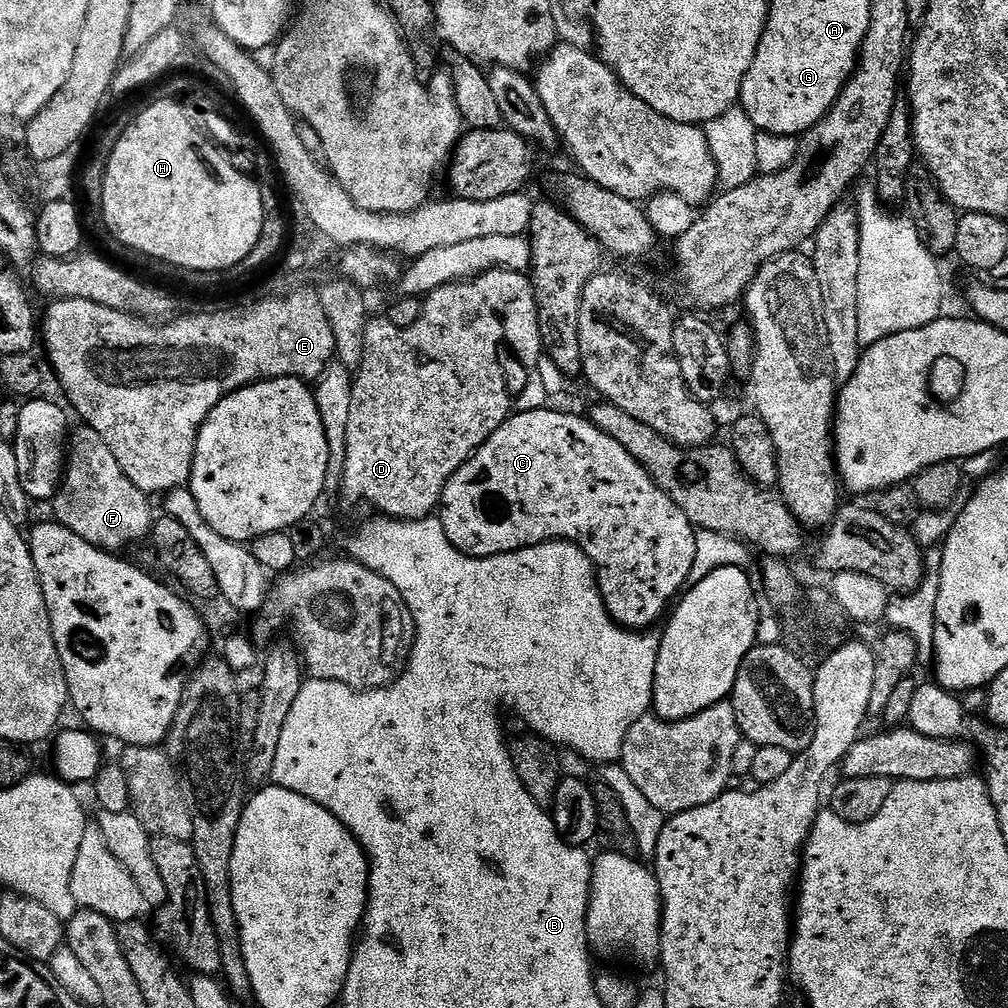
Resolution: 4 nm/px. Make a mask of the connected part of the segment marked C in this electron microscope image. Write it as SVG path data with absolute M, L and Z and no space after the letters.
M510 419L448 480L448 485L444 487L442 493L442 507L438 512L441 520L439 523L442 525L443 535L448 543L463 552L464 555L473 558L501 556L507 552L533 548L548 541L567 541L569 544L576 545L592 560L595 571L598 573L600 596L604 600L608 616L621 629L648 630L653 627L648 620L656 624L652 616L660 620L669 611L673 601L681 595L685 585L689 583L689 579L684 577L684 572L690 576L693 575L689 568L676 568L676 564L672 564L672 560L676 560L676 556L672 556L672 552L676 552L676 532L688 532L688 528L684 528L684 520L680 520L680 516L672 520L672 512L668 512L664 504L648 504L648 500L612 500L612 504L608 504L608 492L604 492L604 488L625 488L625 486L620 484L620 480L616 480L616 476L612 476L612 472L604 472L604 468L600 468L600 464L596 464L596 460L592 460L592 456L588 456L588 452L584 452L580 444L572 444L572 440L564 440L560 432L552 432L552 428L544 428L544 424L532 424L532 420L514 422Z

